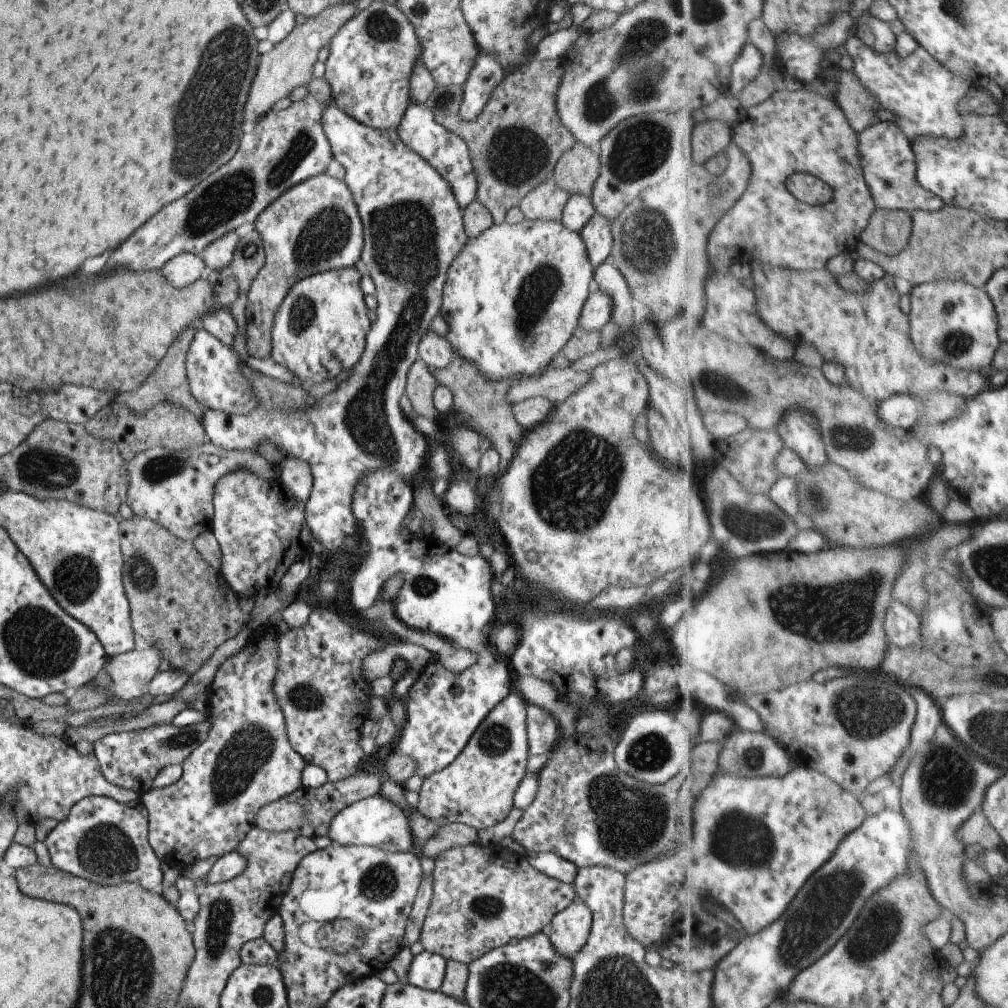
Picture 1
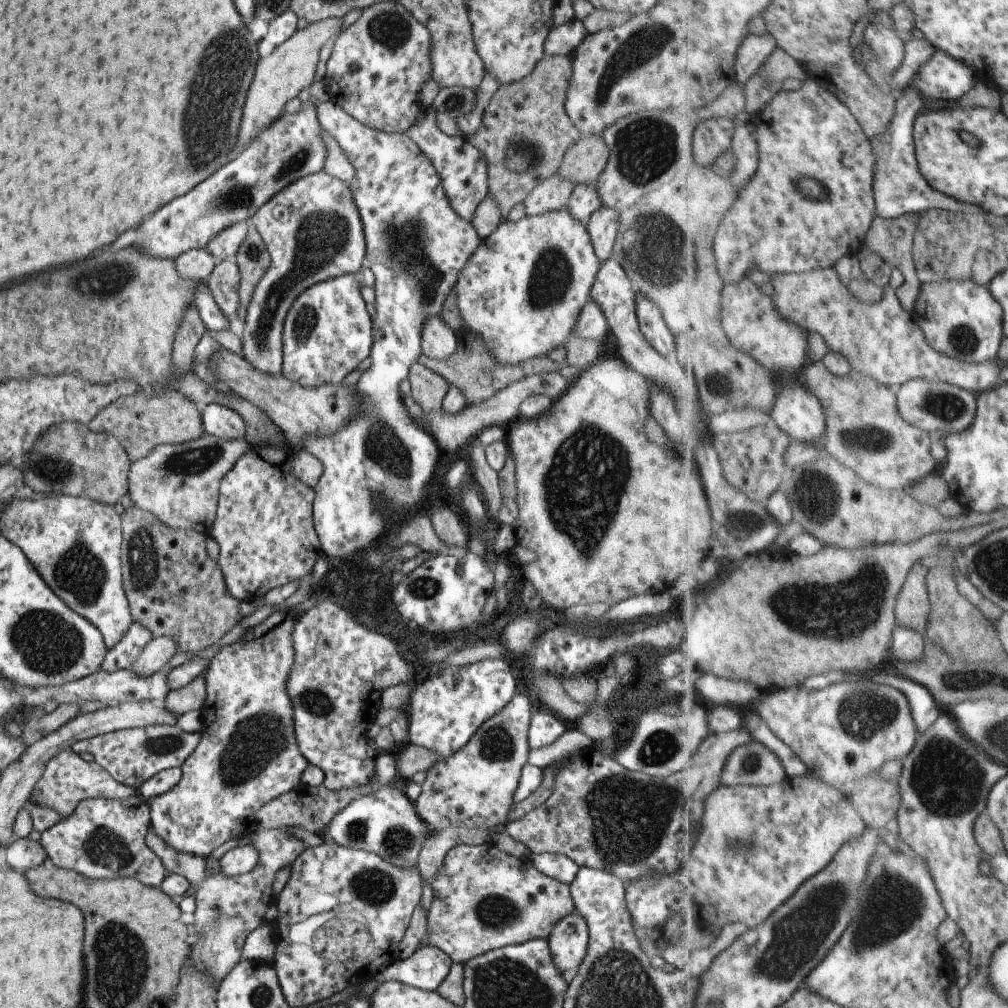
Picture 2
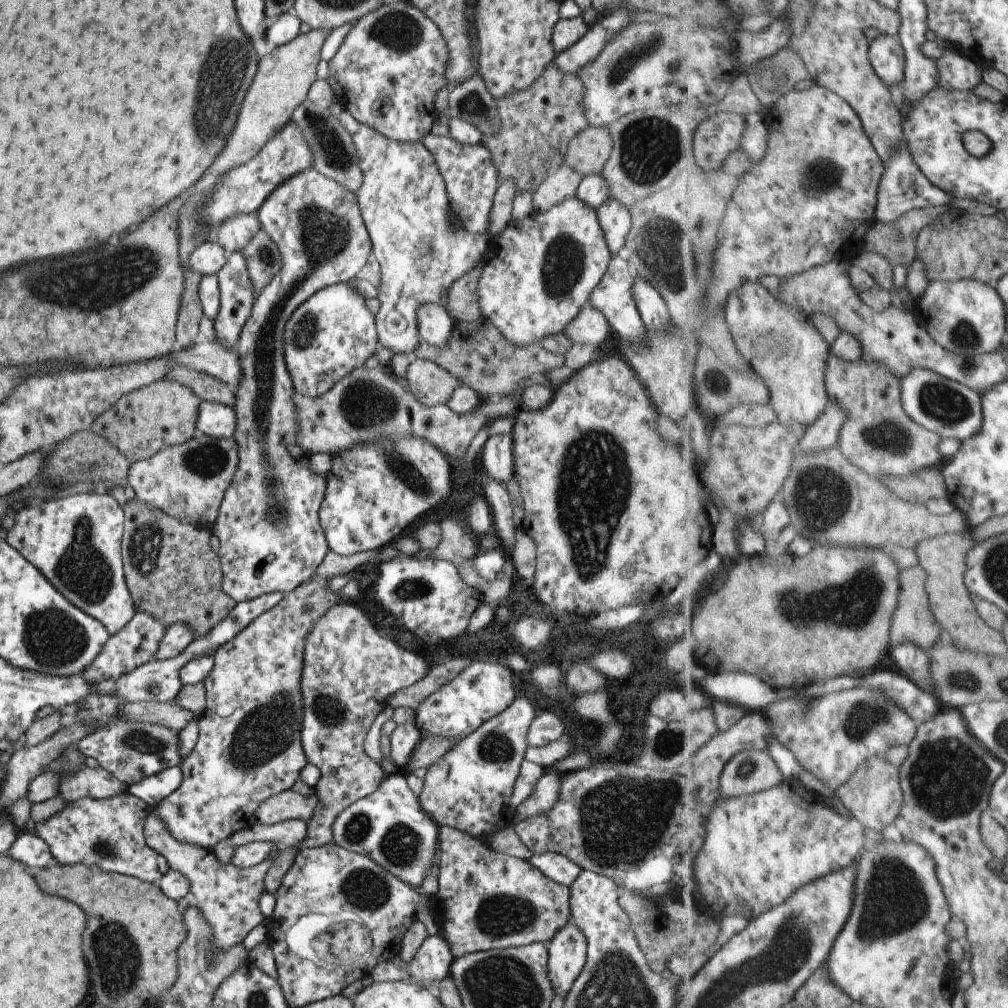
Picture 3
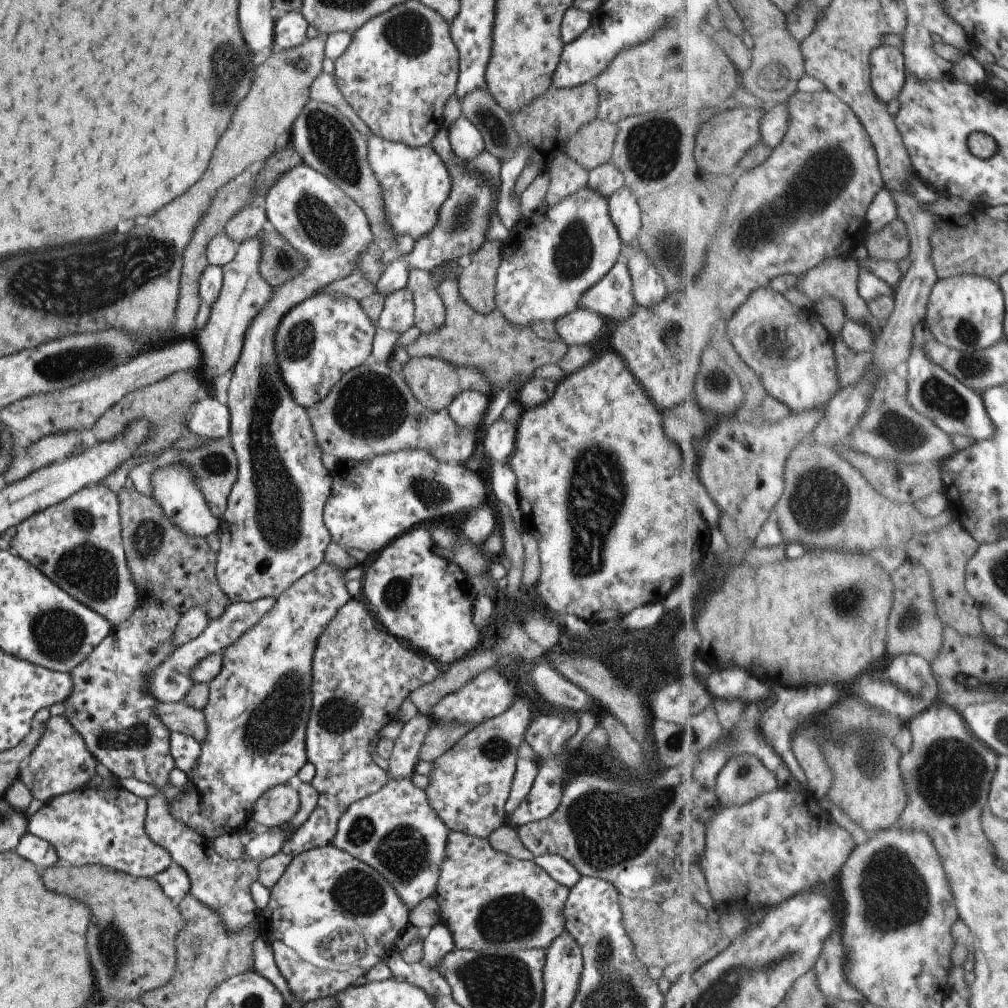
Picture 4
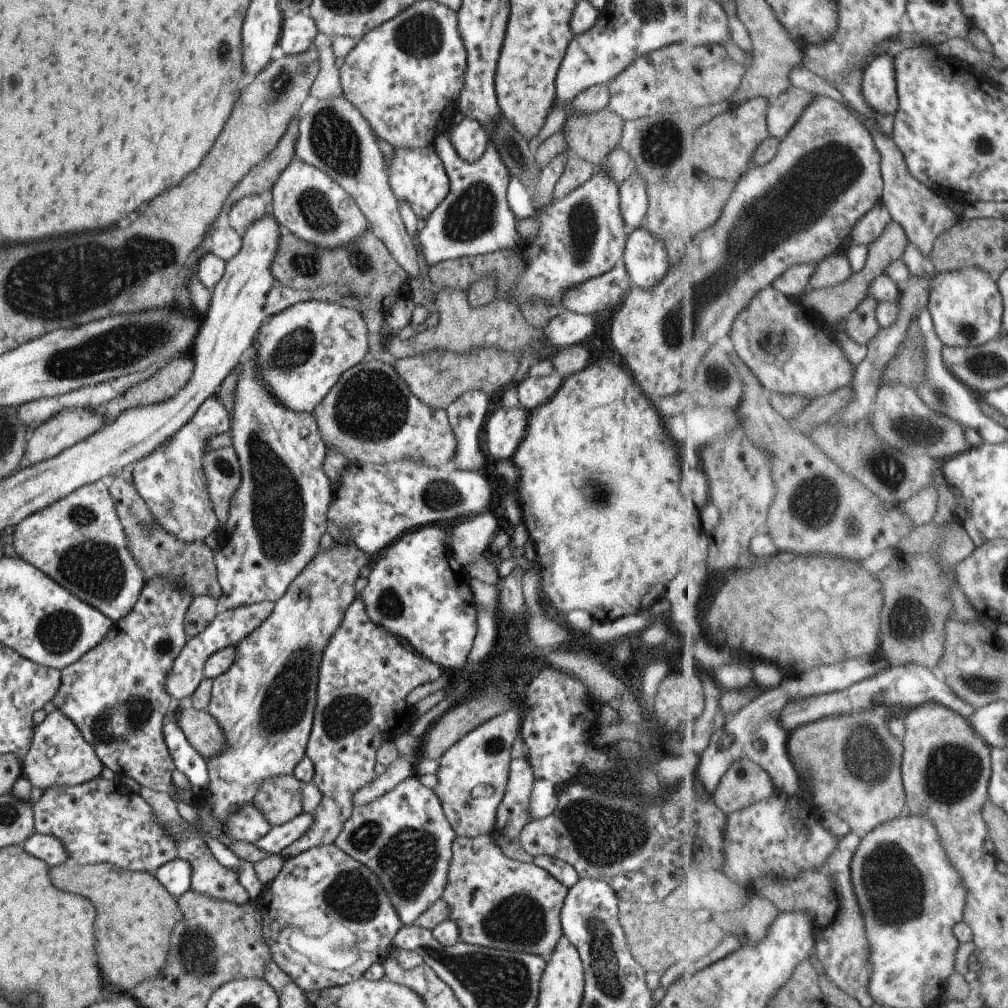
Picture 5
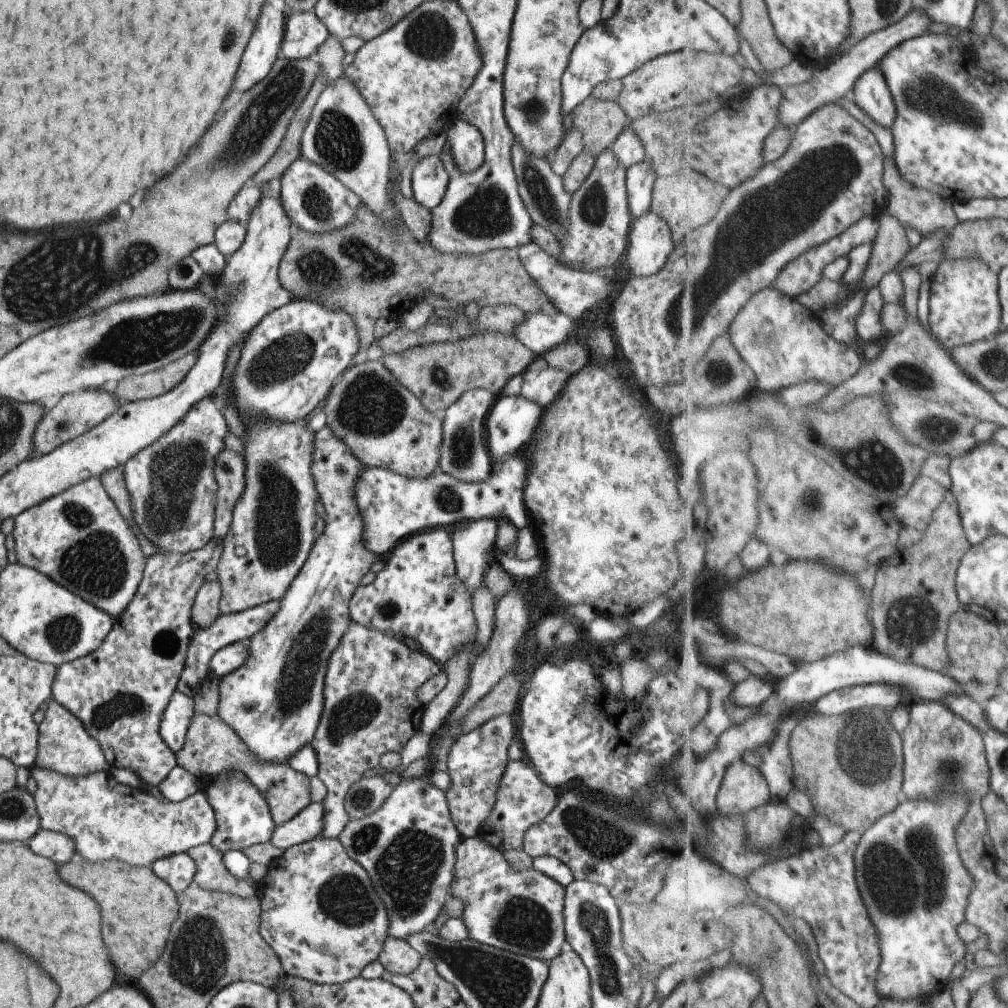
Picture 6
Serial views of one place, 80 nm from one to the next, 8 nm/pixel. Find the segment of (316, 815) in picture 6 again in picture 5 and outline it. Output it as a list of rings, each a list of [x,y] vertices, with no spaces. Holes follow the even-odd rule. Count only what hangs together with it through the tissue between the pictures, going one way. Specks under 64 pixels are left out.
[[[305,812],[295,816],[292,820],[281,825],[273,825],[269,828],[267,834],[263,834],[259,840],[255,840],[253,844],[260,851],[263,850],[269,856],[279,855],[285,846],[289,846],[291,842],[295,842],[303,832],[309,830],[309,826],[313,824],[313,816],[311,813]]]

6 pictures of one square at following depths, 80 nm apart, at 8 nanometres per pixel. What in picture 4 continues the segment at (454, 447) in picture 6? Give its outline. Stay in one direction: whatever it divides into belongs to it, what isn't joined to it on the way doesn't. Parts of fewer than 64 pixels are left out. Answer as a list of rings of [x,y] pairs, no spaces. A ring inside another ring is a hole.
[[[473,388],[459,392],[446,407],[449,418],[459,426],[475,432],[483,418],[490,401],[490,395],[485,395]]]

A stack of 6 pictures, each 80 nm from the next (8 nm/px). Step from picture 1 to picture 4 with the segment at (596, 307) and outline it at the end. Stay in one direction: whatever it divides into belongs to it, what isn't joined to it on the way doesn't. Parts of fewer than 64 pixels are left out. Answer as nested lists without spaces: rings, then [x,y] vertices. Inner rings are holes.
[[[581,306],[573,312],[557,318],[554,322],[557,338],[566,347],[572,345],[589,346],[593,340],[597,340],[601,336],[601,328],[604,324],[601,316],[587,310],[587,308],[581,308]]]

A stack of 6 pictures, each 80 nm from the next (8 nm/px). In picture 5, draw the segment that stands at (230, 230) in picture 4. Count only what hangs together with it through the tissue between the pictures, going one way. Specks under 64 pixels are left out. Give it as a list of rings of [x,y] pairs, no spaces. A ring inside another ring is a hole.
[[[269,191],[245,196],[245,198],[237,200],[226,212],[229,228],[233,228],[235,234],[241,238],[245,234],[245,230],[251,224],[255,224],[255,220],[259,220],[261,216],[265,216],[270,211],[271,195]]]

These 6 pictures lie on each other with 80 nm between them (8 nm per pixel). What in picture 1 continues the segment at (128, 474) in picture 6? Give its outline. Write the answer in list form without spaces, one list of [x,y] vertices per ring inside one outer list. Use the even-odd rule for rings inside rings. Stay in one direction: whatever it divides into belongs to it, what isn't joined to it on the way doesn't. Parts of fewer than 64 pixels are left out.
[[[333,102],[322,108],[320,126],[329,141],[333,160],[340,162],[345,169],[343,181],[350,190],[362,222],[360,259],[373,281],[377,302],[375,322],[365,334],[365,348],[348,379],[331,394],[313,400],[307,411],[282,415],[265,414],[255,408],[249,414],[234,415],[205,407],[201,410],[200,423],[207,440],[225,450],[252,449],[258,452],[261,443],[269,443],[278,450],[276,456],[269,459],[272,463],[277,464],[283,459],[307,462],[311,466],[313,484],[304,502],[306,523],[312,538],[323,547],[323,551],[329,552],[343,547],[342,542],[347,536],[359,538],[358,522],[352,513],[352,494],[368,471],[388,467],[400,479],[411,484],[420,472],[426,470],[430,441],[404,417],[399,399],[404,393],[406,372],[417,359],[418,342],[431,319],[440,314],[447,269],[461,252],[467,236],[462,210],[447,183],[398,137],[396,131],[369,128],[345,114]]]

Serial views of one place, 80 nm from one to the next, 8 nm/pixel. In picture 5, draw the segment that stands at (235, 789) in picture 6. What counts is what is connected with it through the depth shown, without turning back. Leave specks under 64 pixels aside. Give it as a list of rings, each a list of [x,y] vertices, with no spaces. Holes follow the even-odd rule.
[[[247,802],[223,820],[222,834],[235,842],[253,843],[263,834],[267,834],[269,828],[272,826],[269,826],[263,814],[253,806],[252,802]]]

